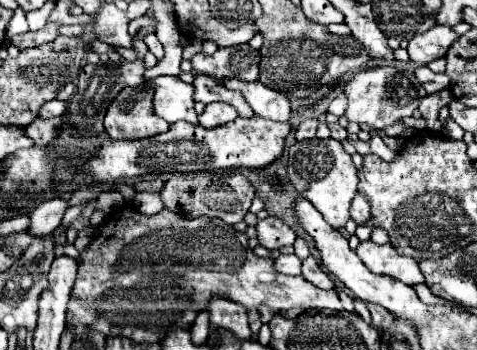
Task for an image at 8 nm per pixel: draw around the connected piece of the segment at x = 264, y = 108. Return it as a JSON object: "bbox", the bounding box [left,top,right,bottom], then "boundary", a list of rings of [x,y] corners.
{"bbox":[223,78,291,122],"boundary":[[[225,78],[223,86],[229,90],[239,90],[253,108],[253,112],[261,118],[287,122],[291,116],[291,102],[287,94],[271,90],[261,82],[241,82],[237,78]]]}

